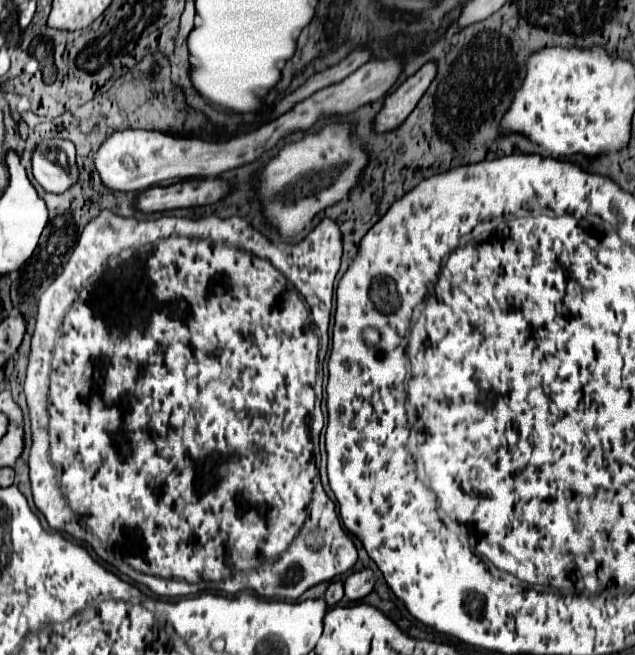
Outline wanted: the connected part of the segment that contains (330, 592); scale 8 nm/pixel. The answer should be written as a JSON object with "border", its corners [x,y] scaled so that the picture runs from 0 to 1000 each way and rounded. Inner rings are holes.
{"border":[[[539,885],[520,889],[520,895],[517,895],[510,913],[513,913],[513,922],[517,922],[517,925],[529,925],[529,922],[542,913],[542,895],[539,895]]]}

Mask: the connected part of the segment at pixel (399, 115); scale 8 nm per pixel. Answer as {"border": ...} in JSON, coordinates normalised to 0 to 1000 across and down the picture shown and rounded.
{"border":[[[683,92],[668,98],[652,116],[633,125],[630,134],[617,147],[608,150],[608,159],[592,180],[592,202],[620,198],[643,180],[643,174],[655,165],[658,153],[665,150],[665,144],[674,137],[677,125],[683,122],[687,104],[690,98]]]}

